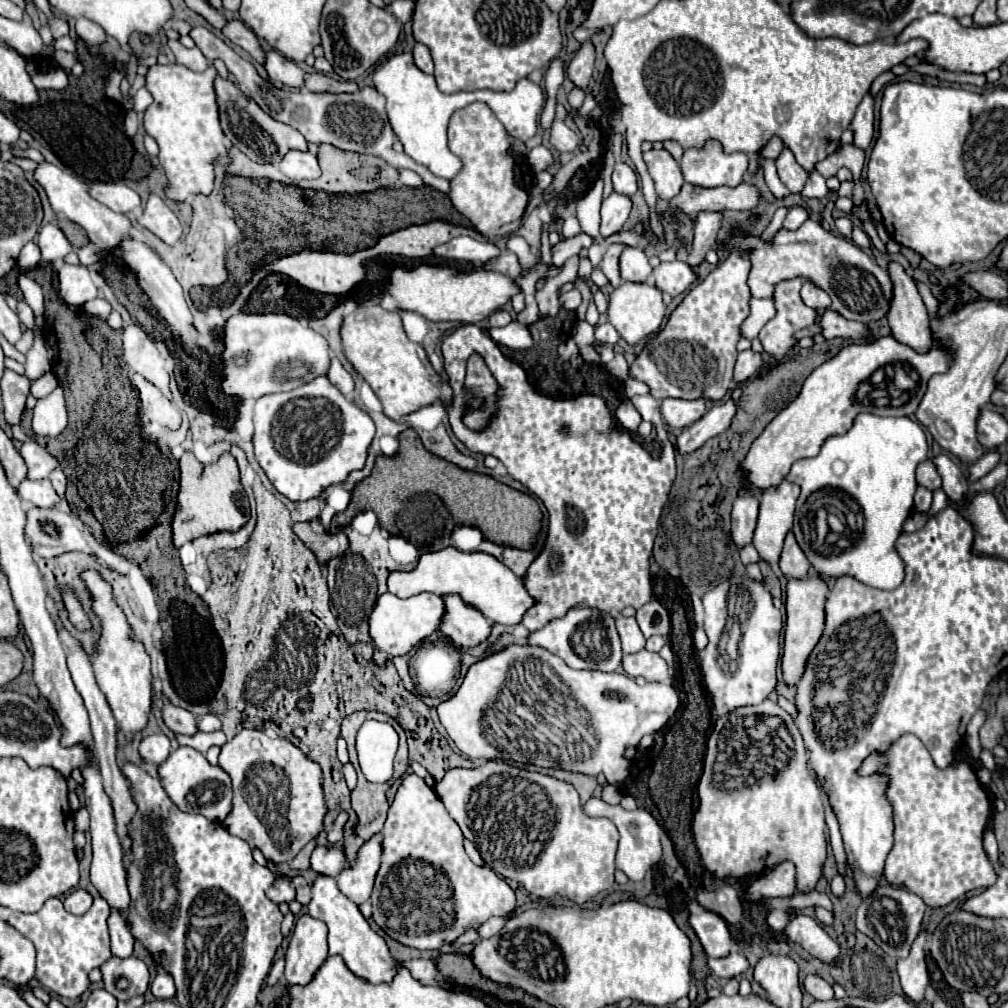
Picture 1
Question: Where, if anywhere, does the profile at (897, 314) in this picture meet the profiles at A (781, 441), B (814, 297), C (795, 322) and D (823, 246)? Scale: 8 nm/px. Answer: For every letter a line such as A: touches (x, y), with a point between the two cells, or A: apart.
A: touches (909, 346)
B: apart
C: apart
D: touches (892, 291)

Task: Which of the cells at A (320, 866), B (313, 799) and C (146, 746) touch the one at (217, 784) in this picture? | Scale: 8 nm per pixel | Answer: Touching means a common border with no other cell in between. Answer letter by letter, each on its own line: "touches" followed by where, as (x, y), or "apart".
A: apart
B: touches (232, 790)
C: touches (165, 760)

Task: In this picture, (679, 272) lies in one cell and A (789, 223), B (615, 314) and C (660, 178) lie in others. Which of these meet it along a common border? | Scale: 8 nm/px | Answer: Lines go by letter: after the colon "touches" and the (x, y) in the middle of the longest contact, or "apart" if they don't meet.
A: apart
B: touches (656, 287)
C: apart

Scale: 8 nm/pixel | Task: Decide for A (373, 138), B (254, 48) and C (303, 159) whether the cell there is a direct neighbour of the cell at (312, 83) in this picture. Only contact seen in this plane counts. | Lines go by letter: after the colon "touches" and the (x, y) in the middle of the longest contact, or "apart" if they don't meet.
A: touches (331, 92)
B: apart
C: apart

